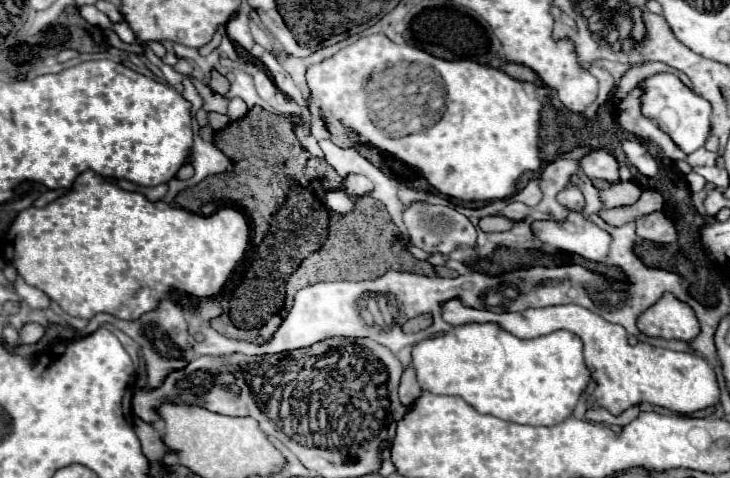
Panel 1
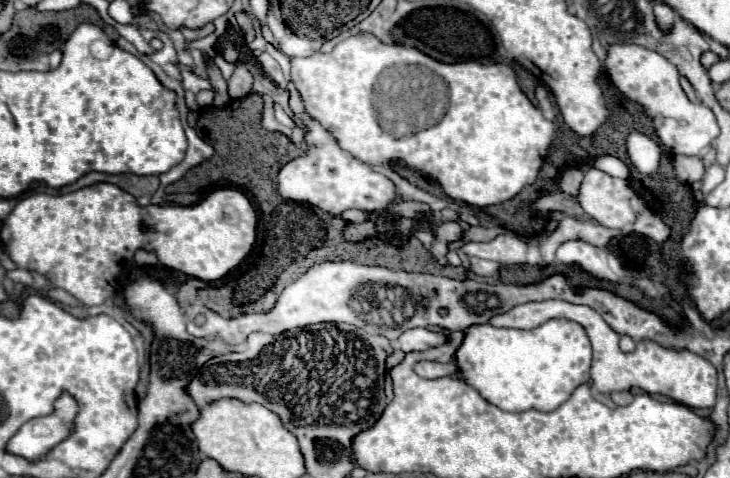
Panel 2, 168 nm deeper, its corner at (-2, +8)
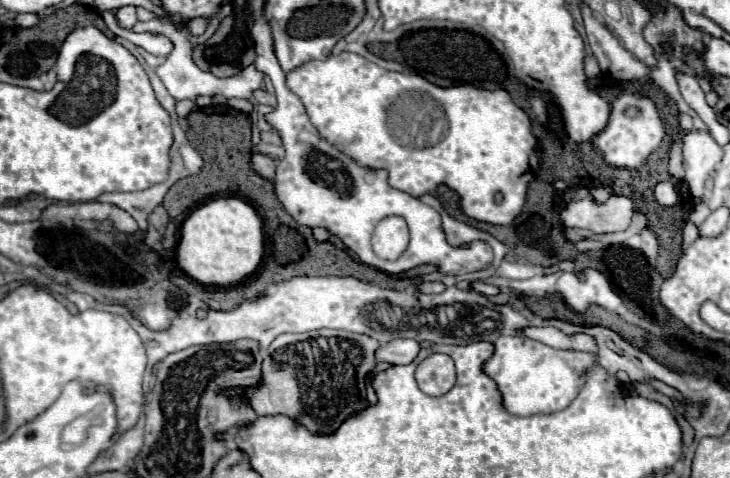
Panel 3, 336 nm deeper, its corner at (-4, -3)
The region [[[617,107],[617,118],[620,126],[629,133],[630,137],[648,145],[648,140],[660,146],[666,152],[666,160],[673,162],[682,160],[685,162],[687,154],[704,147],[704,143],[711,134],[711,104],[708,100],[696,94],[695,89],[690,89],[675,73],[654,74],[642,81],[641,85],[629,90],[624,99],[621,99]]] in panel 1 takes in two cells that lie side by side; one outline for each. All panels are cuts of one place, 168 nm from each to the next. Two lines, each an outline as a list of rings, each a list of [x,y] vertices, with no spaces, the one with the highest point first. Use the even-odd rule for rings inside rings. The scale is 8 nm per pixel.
[[[675,73],[654,74],[641,85],[645,90],[642,99],[644,116],[655,120],[686,155],[704,147],[711,134],[711,104],[708,100],[686,86]]]
[[[642,85],[635,86],[629,90],[624,99],[617,105],[617,118],[620,126],[629,133],[630,137],[638,138],[639,141],[648,145],[648,140],[660,146],[666,152],[666,160],[673,162],[682,160],[685,162],[686,153],[683,152],[674,140],[666,134],[655,120],[647,118],[642,113],[642,99],[644,94]]]

